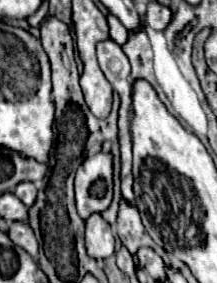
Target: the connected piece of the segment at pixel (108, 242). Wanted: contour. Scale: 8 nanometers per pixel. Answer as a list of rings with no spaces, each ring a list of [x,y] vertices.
[[[93,214],[87,218],[85,246],[87,246],[87,254],[97,260],[103,260],[113,254],[113,246],[115,246],[113,228],[107,220],[103,220],[101,214]]]

